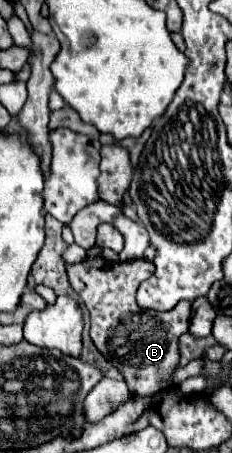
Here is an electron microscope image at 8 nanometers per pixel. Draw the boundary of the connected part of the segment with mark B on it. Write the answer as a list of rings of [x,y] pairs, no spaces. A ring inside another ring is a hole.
[[[85,258],[79,264],[67,266],[67,276],[71,288],[79,294],[79,298],[85,302],[89,316],[91,316],[91,340],[97,346],[97,350],[105,356],[107,362],[111,362],[125,378],[129,390],[133,394],[155,394],[161,390],[165,382],[173,382],[173,374],[179,366],[179,336],[187,332],[189,328],[189,316],[191,316],[191,302],[181,300],[171,312],[157,312],[157,310],[141,310],[137,306],[137,288],[143,280],[147,280],[155,270],[155,264],[139,258],[139,260],[127,260],[127,262],[109,262],[105,258]]]

